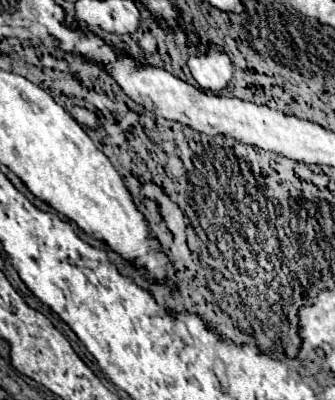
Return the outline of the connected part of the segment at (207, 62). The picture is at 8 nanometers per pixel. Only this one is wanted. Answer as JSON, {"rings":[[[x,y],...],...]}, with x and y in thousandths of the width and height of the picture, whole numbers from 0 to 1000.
{"rings":[[[627,115],[609,140],[567,145],[561,165],[606,225],[657,228],[693,195],[693,155],[651,115]]]}

